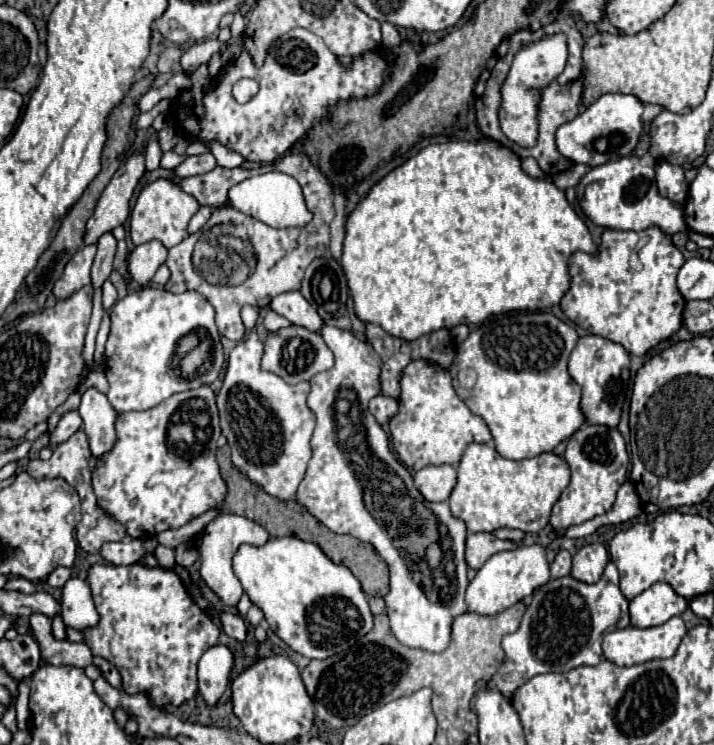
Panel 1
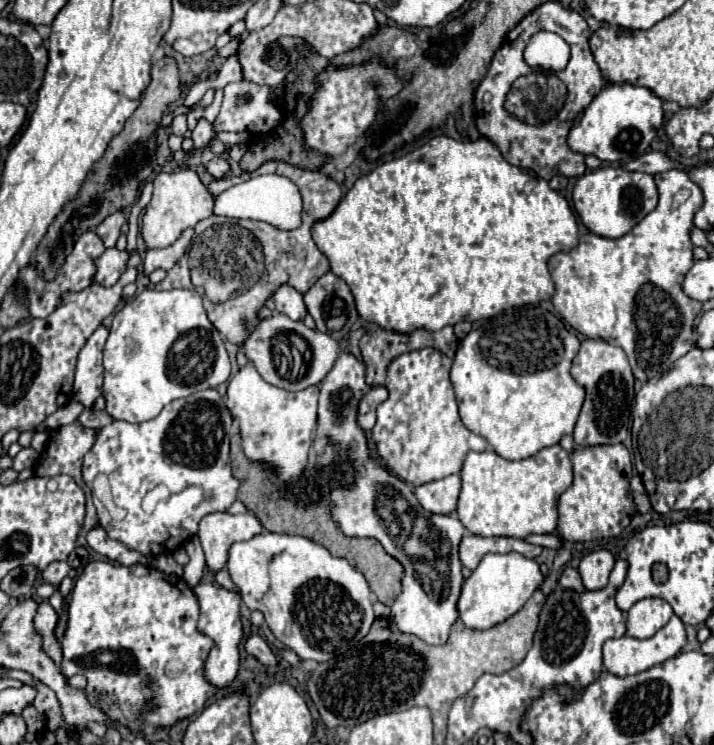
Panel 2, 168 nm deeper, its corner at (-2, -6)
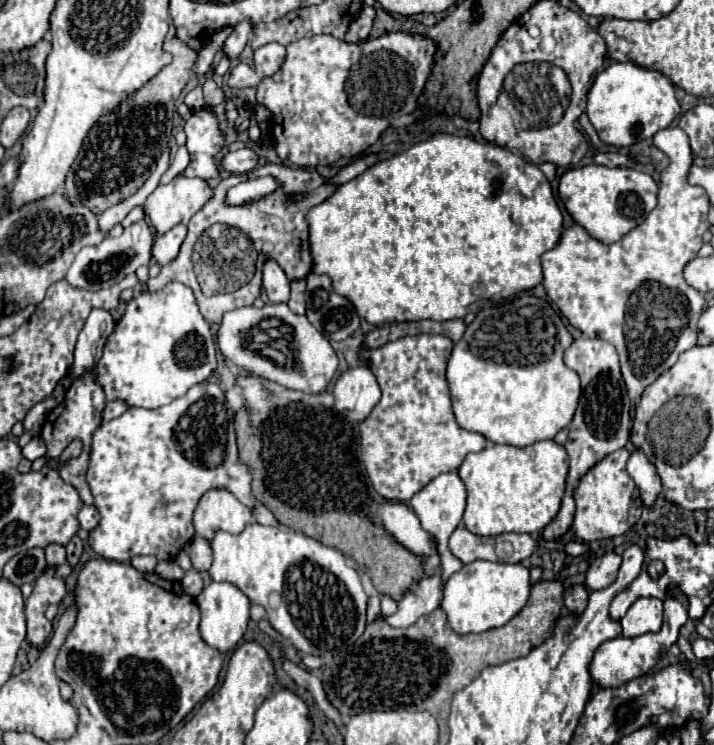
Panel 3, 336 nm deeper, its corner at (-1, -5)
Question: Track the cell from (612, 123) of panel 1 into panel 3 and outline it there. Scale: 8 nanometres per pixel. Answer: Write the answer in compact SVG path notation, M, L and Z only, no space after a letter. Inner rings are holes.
M611 63L589 91L587 109L599 139L611 147L629 147L651 139L659 129L665 129L679 115L679 103L675 99L675 87L659 71L643 69L633 63Z

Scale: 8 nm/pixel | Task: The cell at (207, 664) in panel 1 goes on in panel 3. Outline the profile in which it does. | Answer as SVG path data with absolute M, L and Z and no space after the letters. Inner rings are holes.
M211 581L201 595L197 597L197 605L201 609L201 637L207 645L211 645L213 649L217 649L219 653L227 653L231 649L235 649L239 645L239 641L243 639L243 633L247 631L247 623L249 623L249 599L247 595L237 589L231 583L217 583Z

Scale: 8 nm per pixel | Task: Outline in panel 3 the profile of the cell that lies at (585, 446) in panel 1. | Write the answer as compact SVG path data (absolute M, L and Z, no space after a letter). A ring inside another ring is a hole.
M623 447L623 449L607 455L599 463L595 463L579 479L579 483L573 491L575 517L573 517L571 529L575 531L575 535L581 541L591 543L591 541L623 535L625 531L629 531L639 521L643 501L641 501L641 495L639 495L639 489L637 489L635 481L629 477L629 473L625 469L629 455L631 453Z

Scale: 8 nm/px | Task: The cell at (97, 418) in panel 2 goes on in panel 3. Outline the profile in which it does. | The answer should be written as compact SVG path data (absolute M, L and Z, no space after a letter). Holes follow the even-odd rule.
M111 401L111 403L107 403L107 405L105 405L105 409L103 409L101 417L103 417L103 421L105 421L105 423L109 423L111 419L115 419L115 417L123 415L125 411L127 411L127 405L123 405L121 401Z

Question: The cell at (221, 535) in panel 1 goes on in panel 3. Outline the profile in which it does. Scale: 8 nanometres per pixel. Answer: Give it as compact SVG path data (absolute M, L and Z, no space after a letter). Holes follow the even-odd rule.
M227 491L205 493L193 515L195 533L205 539L213 539L217 531L227 531L237 535L251 521L253 521L253 515L249 507L239 503Z

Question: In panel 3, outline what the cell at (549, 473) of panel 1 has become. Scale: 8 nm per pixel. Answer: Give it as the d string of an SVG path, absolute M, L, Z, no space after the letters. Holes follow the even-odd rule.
M539 441L529 447L489 445L479 453L469 453L459 467L459 477L467 487L465 527L475 535L541 533L559 513L567 471L565 447L555 441Z

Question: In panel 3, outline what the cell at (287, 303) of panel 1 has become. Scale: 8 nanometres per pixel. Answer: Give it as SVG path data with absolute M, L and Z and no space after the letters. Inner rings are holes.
M271 259L263 267L263 289L271 303L289 303L289 279L285 271Z

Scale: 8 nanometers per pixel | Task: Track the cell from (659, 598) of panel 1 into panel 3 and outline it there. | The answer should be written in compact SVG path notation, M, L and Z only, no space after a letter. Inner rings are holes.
M637 599L621 619L623 637L637 637L643 633L659 631L663 621L663 601Z

